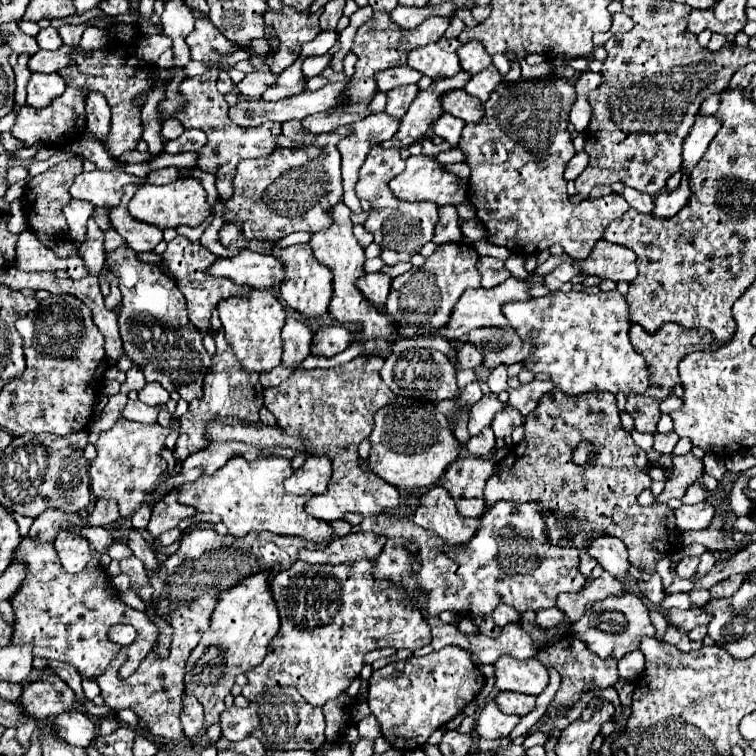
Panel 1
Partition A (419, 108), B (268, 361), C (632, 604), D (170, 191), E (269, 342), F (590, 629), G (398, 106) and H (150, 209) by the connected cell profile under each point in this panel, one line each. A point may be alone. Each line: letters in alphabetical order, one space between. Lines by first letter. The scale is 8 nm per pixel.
A
B E
C F
D H
G

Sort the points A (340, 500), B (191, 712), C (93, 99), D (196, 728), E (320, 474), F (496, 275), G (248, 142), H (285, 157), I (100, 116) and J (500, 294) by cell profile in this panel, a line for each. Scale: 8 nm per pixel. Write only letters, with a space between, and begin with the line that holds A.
A
B D
C I
E
F
G
H
J

